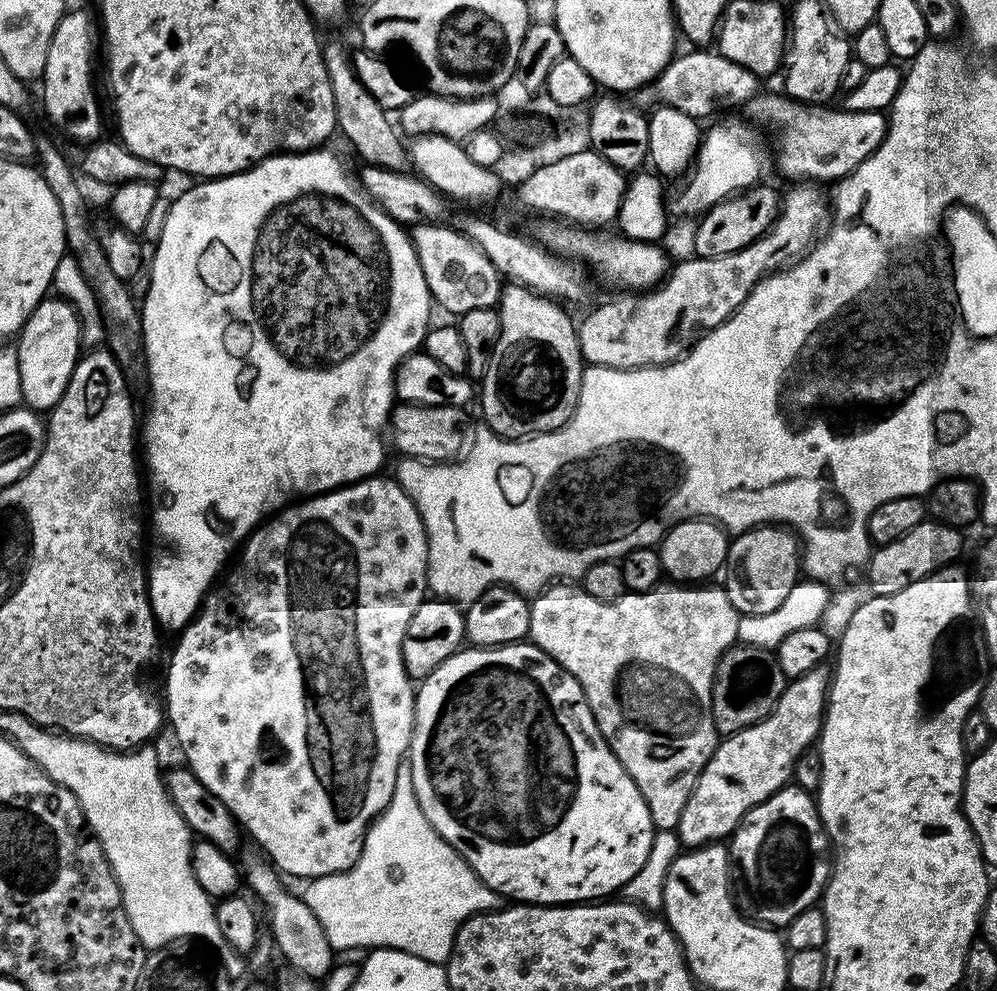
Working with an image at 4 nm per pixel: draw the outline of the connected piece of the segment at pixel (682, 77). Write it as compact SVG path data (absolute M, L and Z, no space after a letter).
M716 50L692 51L696 52L688 52L685 56L677 55L651 81L650 89L657 96L657 101L676 108L684 115L701 118L700 116L710 115L723 100L744 102L757 91L758 77L748 68L727 60Z

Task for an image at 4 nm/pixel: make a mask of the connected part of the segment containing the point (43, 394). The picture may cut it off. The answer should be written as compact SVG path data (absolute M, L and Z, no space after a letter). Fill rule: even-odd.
M55 299L41 300L40 305L28 315L28 321L24 323L18 336L22 400L33 410L55 408L74 374L77 360L82 355L81 319L67 299Z

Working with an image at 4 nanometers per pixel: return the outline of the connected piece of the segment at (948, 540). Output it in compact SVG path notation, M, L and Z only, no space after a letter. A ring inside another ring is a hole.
M924 518L920 524L905 532L899 539L889 544L877 547L871 553L866 565L868 572L867 587L872 596L894 594L916 580L923 580L941 571L943 564L948 564L960 552L964 540L957 529L951 524L937 522L931 518ZM877 551L877 552L876 552ZM872 587L872 590L871 590Z

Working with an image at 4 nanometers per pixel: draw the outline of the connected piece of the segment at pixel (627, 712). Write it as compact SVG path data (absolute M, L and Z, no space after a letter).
M556 582L544 588L531 601L530 626L528 636L531 643L537 644L543 652L553 656L561 668L566 669L572 677L584 688L588 704L596 719L598 730L604 735L605 745L616 755L619 767L636 783L636 789L642 794L646 806L650 810L653 829L668 828L675 830L682 818L682 810L690 798L692 788L700 776L700 771L706 766L716 750L718 743L718 729L712 717L712 679L716 673L716 664L720 656L727 653L737 643L738 624L741 613L736 611L736 606L731 595L727 596L720 588L704 588L708 586L685 586L680 582L664 582L652 588L649 592L625 591L617 600L599 600L594 598L583 587L576 588L572 582Z

